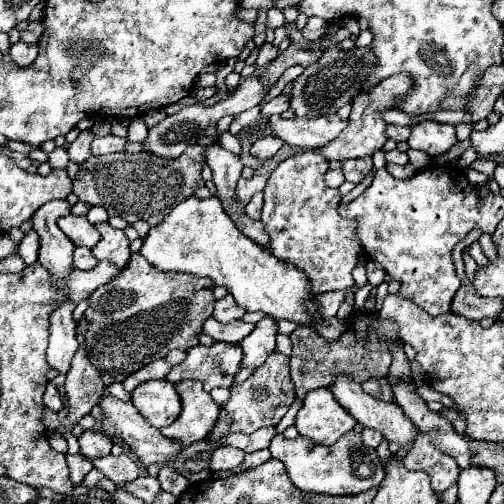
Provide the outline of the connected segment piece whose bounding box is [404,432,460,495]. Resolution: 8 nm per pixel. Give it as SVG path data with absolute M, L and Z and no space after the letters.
M432 432L420 433L414 439L414 445L404 457L404 465L408 469L426 471L432 477L432 489L442 495L458 481L460 468L452 457L444 454L432 443L431 436Z

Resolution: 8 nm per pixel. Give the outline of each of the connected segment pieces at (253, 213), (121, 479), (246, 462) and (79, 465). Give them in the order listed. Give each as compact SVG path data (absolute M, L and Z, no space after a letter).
M256 193L250 203L246 205L246 213L252 217L252 219L260 219L260 211L262 211L262 193Z
M122 453L118 457L116 455L100 457L100 459L94 461L94 467L98 471L102 471L116 485L124 485L124 483L140 477L140 467L128 453Z
M268 448L255 451L254 453L247 454L241 464L245 469L252 469L257 467L271 458Z
M66 455L66 461L68 461L68 467L70 467L70 477L74 481L74 485L82 485L86 473L92 469L92 461L82 457L82 455Z

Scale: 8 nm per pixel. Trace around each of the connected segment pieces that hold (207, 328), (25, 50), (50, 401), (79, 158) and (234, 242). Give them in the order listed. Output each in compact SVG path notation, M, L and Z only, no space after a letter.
M206 319L204 323L204 333L210 335L216 341L224 343L240 343L248 333L252 333L254 325L244 323L244 321L232 321L232 323L220 323L216 319Z
M18 41L10 47L10 55L12 55L12 61L18 61L18 65L30 65L38 55L38 45Z
M48 383L48 385L46 385L44 405L50 407L52 411L60 411L60 409L62 409L62 399L60 399L60 393L58 393L58 389L56 389L54 383Z
M86 129L78 135L78 139L74 143L68 145L68 155L70 155L70 161L76 161L76 163L84 163L92 153L90 153L90 143L94 139L94 131L92 129Z
M192 195L178 203L160 225L150 227L140 255L160 271L210 277L216 285L224 285L246 311L262 311L276 319L308 325L322 321L320 317L310 317L306 313L306 303L312 299L308 277L300 269L278 261L266 249L236 231L232 219L224 213L216 197L198 199Z

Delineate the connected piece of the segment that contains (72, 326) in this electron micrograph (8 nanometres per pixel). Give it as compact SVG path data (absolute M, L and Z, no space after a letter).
M68 297L60 299L60 307L50 315L50 345L48 345L48 363L60 371L68 373L70 359L78 349L76 341L76 321L72 319L72 311L76 305L68 301Z

